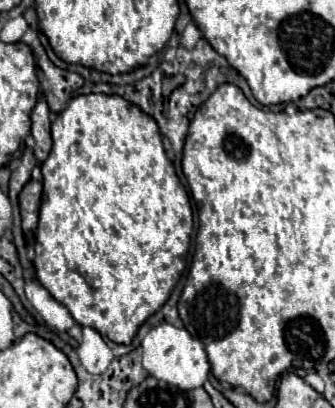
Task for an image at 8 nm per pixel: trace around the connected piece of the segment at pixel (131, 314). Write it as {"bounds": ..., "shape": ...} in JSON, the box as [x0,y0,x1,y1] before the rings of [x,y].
{"bounds":[34,93,194,345],"shape":[[[94,93],[92,95],[78,95],[70,101],[70,105],[52,123],[52,151],[40,167],[42,167],[42,175],[44,175],[44,179],[42,179],[44,191],[42,191],[40,221],[38,221],[36,243],[34,243],[36,279],[42,287],[46,287],[50,291],[50,295],[58,303],[62,303],[70,311],[70,315],[74,317],[74,321],[78,325],[96,329],[102,337],[108,337],[114,343],[128,345],[134,339],[140,325],[166,303],[172,287],[180,279],[180,273],[186,267],[184,257],[186,257],[188,247],[190,247],[190,233],[192,233],[192,225],[194,225],[188,193],[186,193],[184,185],[180,183],[180,179],[174,171],[174,165],[170,163],[170,159],[164,153],[162,135],[156,127],[156,121],[148,119],[148,115],[144,115],[136,105],[128,103],[126,99],[122,99],[118,95],[102,95],[102,93],[98,93],[98,95],[94,95]]]}

